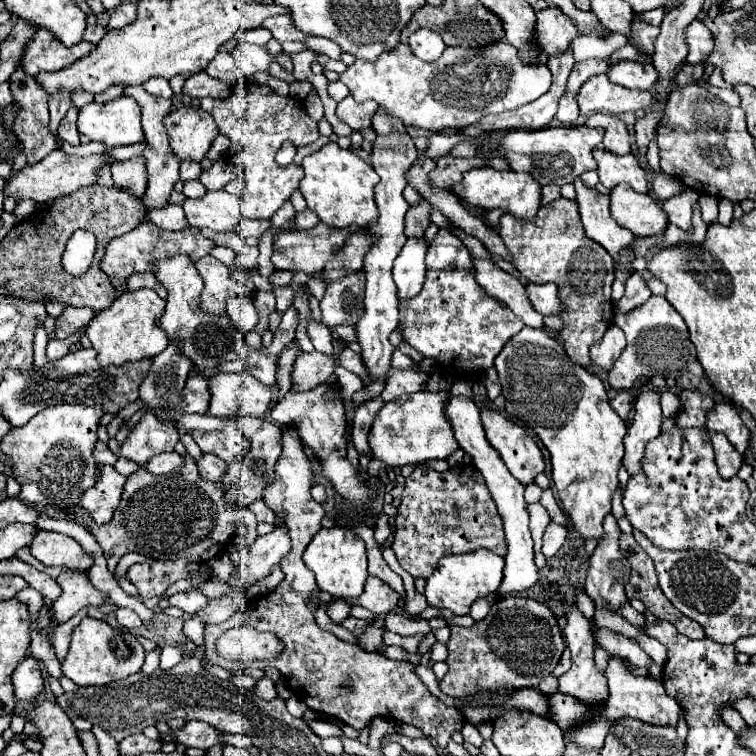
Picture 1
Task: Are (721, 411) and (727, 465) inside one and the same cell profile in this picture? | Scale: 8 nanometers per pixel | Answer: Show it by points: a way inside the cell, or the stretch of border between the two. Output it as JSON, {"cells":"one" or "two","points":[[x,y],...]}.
{"cells":"two","points":[[712,433],[724,433],[728,441],[740,452],[740,455],[744,456]]}

